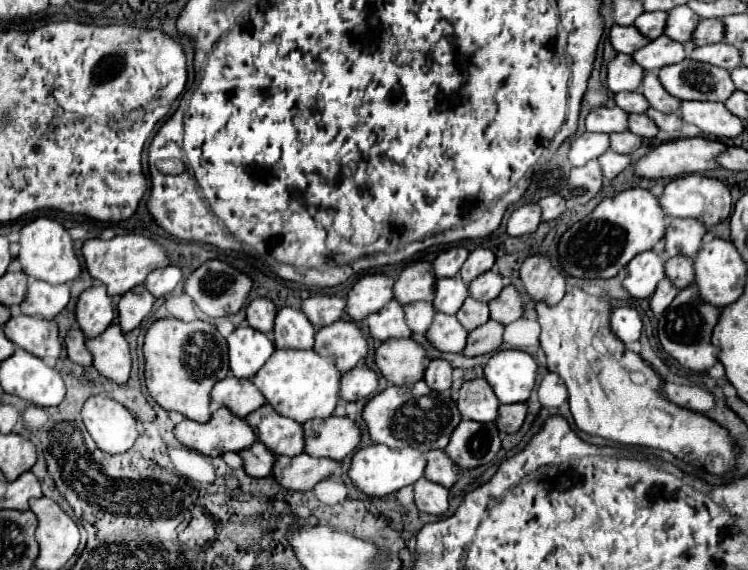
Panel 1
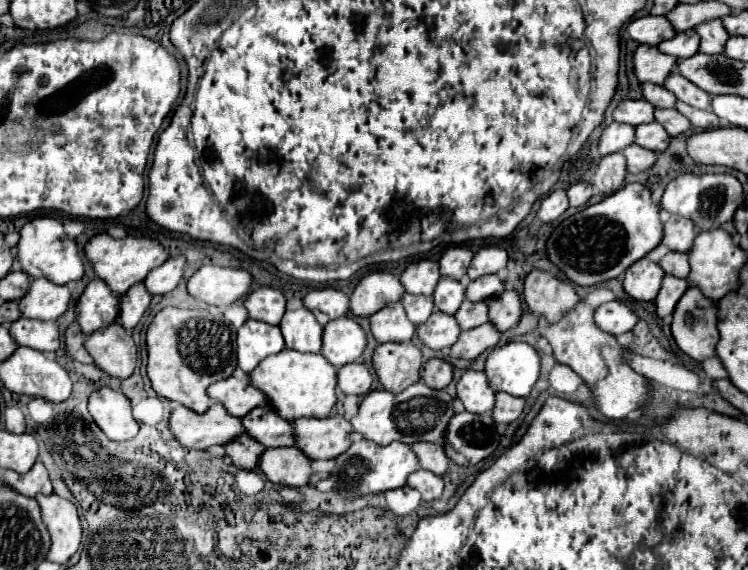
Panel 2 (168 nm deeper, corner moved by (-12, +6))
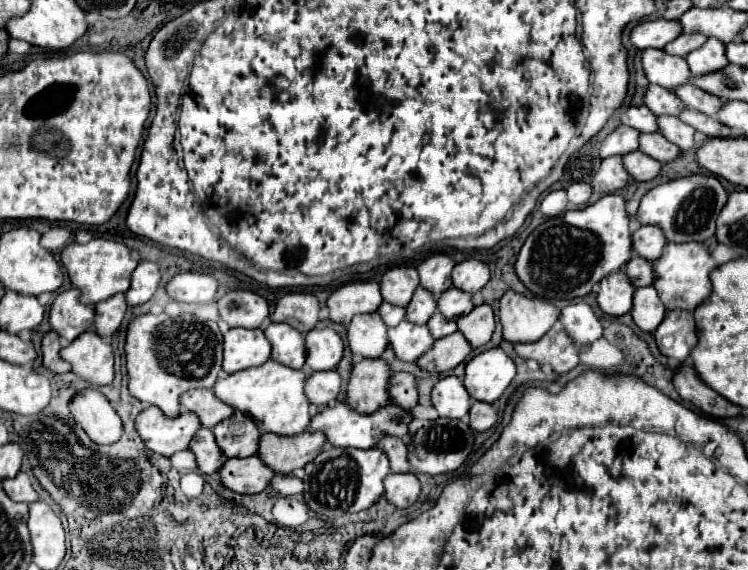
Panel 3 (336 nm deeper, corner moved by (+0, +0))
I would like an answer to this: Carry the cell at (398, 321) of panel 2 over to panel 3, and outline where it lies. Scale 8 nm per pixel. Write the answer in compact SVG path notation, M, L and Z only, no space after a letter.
M378 312L358 314L348 326L348 344L354 356L380 358L388 346L388 326Z

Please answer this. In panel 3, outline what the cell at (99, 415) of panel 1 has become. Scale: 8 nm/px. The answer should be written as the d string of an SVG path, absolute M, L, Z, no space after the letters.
M92 388L80 390L72 402L70 412L96 444L114 444L122 436L122 422L104 394Z

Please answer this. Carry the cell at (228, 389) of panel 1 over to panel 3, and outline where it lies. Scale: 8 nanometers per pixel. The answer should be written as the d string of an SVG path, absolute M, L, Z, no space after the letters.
M206 388L184 392L180 402L186 410L192 410L200 416L200 422L204 428L214 428L214 424L218 424L220 420L226 420L228 416L234 414L232 406L218 400L214 390L206 390Z

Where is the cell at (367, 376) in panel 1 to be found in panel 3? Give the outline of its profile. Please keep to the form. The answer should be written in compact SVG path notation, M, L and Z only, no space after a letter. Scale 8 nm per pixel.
M336 370L312 372L308 378L308 400L312 404L328 404L336 400L342 388L342 378Z

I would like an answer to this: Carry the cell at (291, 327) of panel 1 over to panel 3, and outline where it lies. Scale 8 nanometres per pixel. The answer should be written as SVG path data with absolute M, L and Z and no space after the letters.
M270 322L270 326L264 330L266 338L272 344L272 358L276 362L282 362L290 368L302 368L306 362L306 348L304 348L304 336L282 322Z

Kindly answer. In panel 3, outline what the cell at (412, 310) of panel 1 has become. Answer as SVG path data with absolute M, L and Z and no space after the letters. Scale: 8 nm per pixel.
M382 302L382 306L378 308L378 312L380 312L380 316L384 316L384 322L386 322L388 326L396 326L396 324L400 324L402 320L406 320L406 308L394 306L394 304L390 304L390 302Z

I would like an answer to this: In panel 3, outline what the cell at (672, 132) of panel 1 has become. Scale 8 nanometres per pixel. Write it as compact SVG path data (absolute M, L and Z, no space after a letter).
M682 110L678 116L684 124L692 126L694 130L706 134L706 136L730 136L730 128L726 128L724 124L720 124L716 118L710 118L698 110Z

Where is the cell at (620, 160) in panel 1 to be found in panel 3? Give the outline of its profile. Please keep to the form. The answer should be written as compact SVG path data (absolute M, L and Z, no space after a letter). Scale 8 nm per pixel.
M640 150L628 152L626 156L622 156L622 162L624 162L624 168L628 170L628 174L634 180L652 180L652 178L658 176L658 172L662 168L662 164L658 160L646 156Z

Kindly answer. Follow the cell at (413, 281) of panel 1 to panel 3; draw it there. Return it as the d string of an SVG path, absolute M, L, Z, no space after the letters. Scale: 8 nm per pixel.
M400 266L400 268L388 270L382 276L380 292L382 292L382 298L386 302L400 304L400 306L408 306L418 284L420 284L420 278L418 278L416 268Z

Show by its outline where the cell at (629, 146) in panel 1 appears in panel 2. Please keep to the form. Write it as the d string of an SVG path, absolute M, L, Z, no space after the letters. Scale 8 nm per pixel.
M658 122L636 126L636 144L640 144L642 148L662 152L670 146L670 140L672 140L672 136Z

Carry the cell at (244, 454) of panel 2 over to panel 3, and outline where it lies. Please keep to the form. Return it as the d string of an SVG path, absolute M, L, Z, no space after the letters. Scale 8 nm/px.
M200 428L200 432L196 432L196 440L192 440L190 450L194 450L202 474L216 474L224 466L224 452L218 448L214 434L208 428Z

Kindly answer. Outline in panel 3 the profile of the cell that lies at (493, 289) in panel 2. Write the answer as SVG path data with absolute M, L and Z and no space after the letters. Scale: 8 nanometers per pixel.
M448 288L448 292L444 292L438 300L438 310L446 316L446 318L458 318L468 314L474 308L472 302L472 294L464 292L460 288Z

